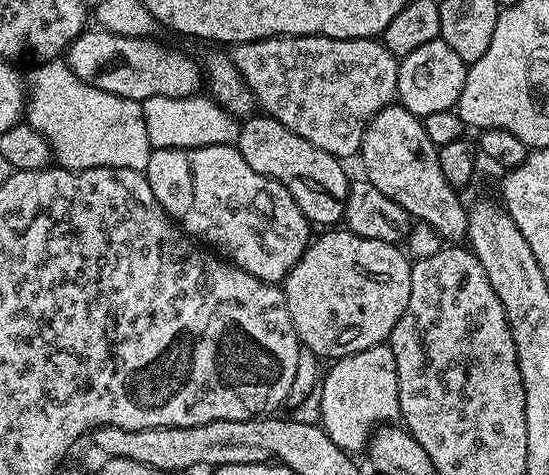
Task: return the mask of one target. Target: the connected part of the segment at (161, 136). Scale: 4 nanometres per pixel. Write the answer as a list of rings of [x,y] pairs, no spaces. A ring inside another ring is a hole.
[[[149,96],[141,103],[145,116],[145,132],[156,150],[161,148],[201,148],[202,146],[235,146],[239,141],[240,119],[207,96],[174,98]]]

